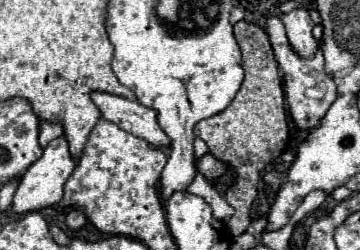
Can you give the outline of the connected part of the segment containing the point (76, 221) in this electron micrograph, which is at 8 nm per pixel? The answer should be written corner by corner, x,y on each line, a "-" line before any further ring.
78,210
68,212
68,216
66,216
66,226
68,226
68,228
78,230
78,228
82,228
84,224
86,224
86,216
84,216
82,212
78,212

